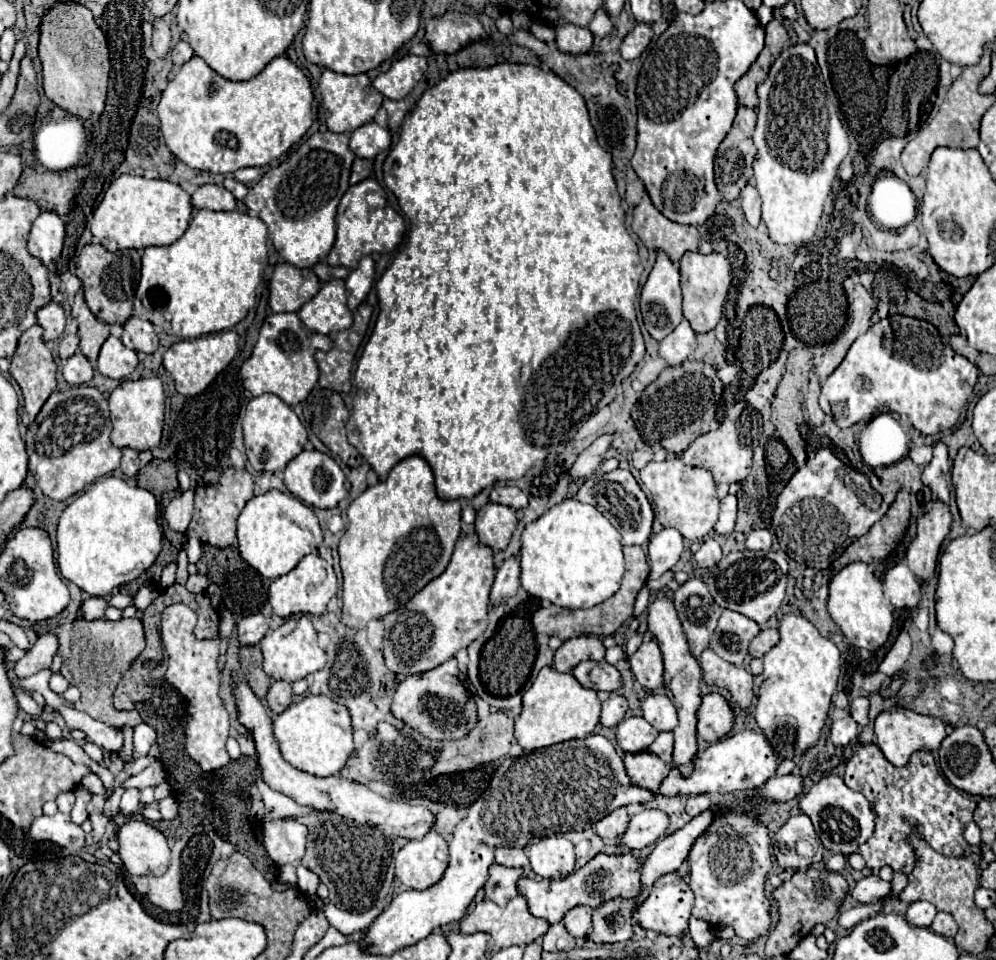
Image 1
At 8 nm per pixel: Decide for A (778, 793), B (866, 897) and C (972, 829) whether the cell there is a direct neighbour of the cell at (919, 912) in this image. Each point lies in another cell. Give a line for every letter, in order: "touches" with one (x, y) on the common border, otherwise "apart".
A: apart
B: apart
C: apart

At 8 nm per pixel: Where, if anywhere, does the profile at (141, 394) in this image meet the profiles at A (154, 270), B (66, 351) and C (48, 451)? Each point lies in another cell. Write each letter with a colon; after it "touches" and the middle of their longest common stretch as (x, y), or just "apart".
A: apart
B: apart
C: touches (112, 427)

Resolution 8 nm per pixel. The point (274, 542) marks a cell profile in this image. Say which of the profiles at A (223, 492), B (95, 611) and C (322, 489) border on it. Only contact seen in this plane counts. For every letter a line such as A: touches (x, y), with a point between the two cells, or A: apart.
A: touches (239, 515)
B: apart
C: touches (300, 500)

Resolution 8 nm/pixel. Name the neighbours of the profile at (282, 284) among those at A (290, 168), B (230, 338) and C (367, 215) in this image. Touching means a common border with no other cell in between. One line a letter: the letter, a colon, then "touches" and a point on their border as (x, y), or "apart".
A: touches (296, 266)
B: apart
C: touches (316, 275)

